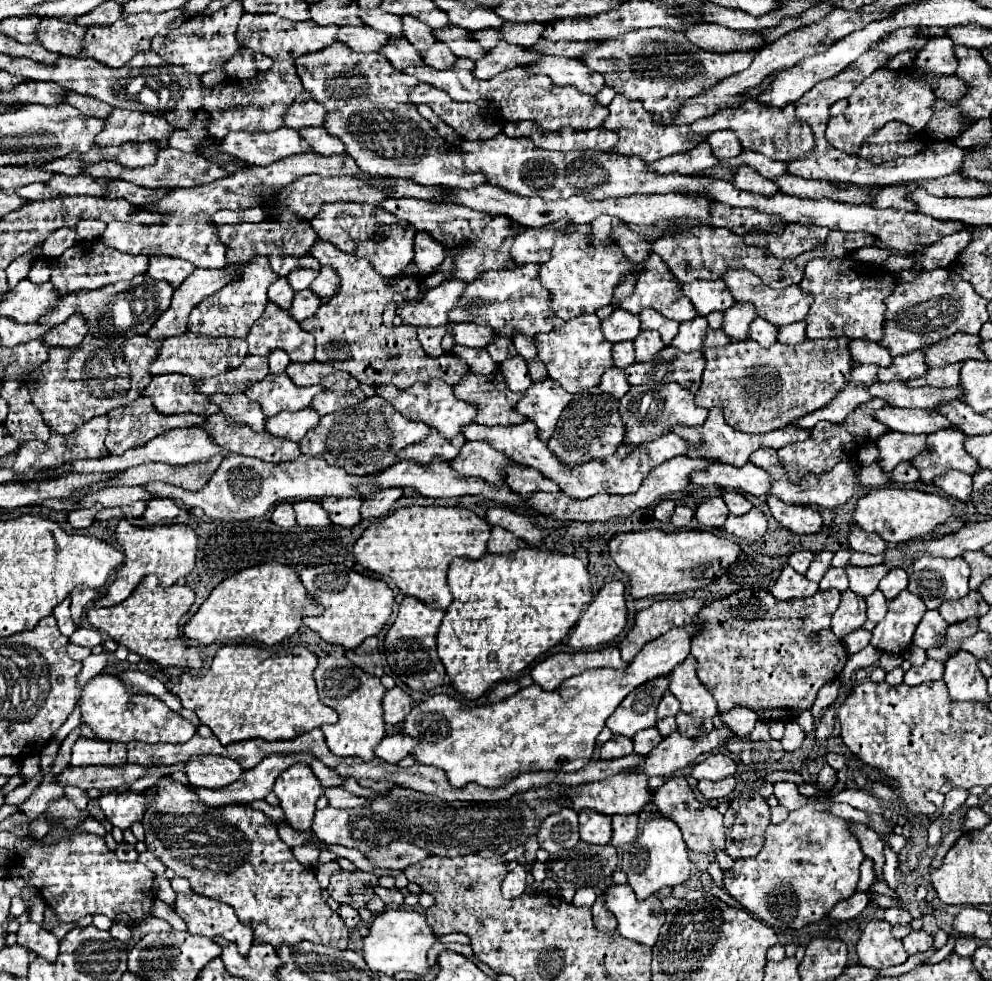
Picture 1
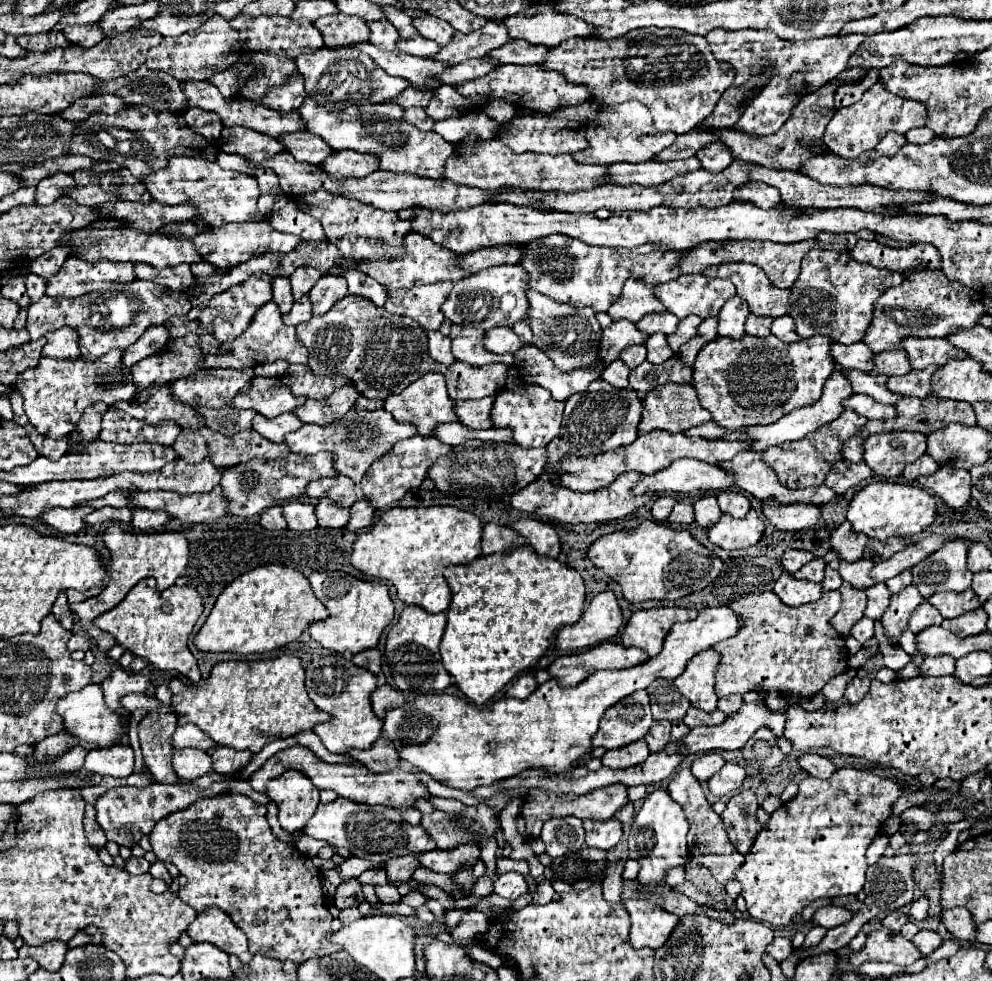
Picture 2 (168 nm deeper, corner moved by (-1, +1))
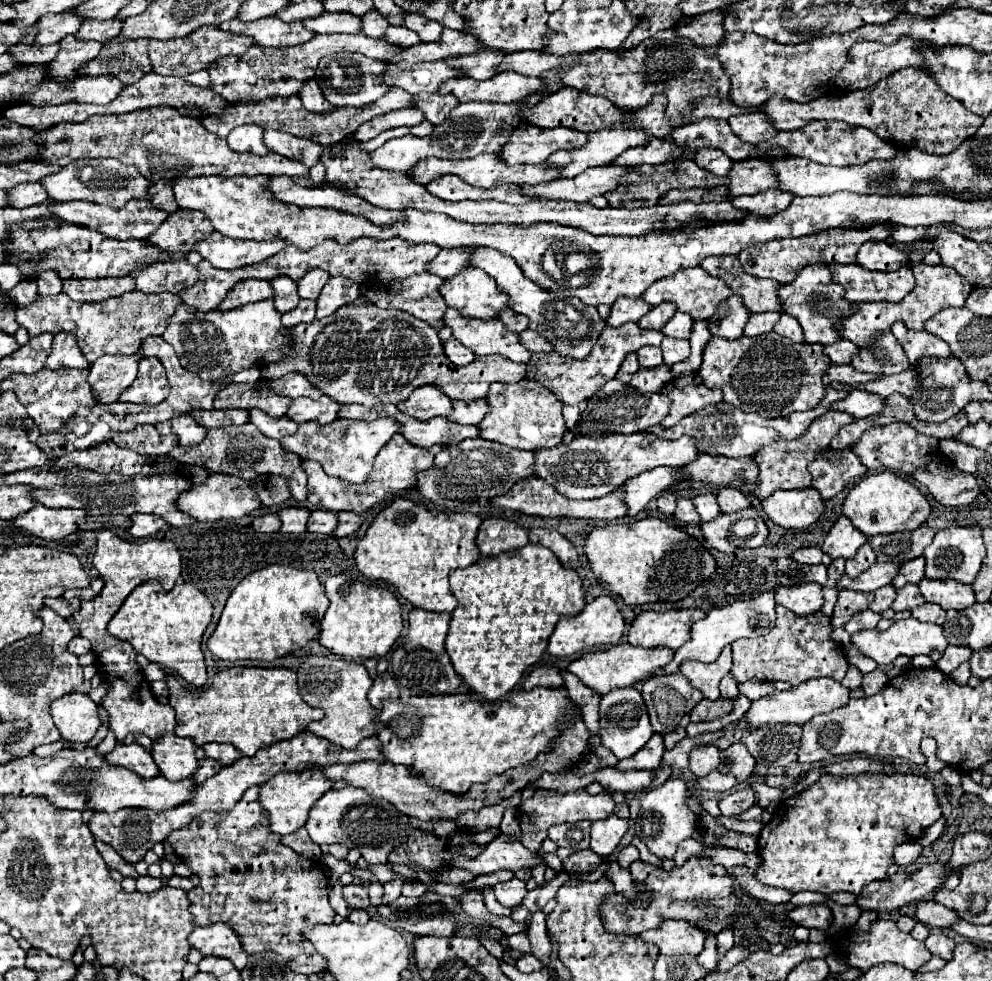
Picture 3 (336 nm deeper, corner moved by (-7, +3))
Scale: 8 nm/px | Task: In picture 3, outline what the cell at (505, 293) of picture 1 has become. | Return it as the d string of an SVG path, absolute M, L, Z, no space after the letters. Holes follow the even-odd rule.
M465 268L461 274L445 280L441 286L441 296L447 306L457 308L465 318L493 320L501 310L507 308L505 292L501 292L491 276L481 272L481 268Z

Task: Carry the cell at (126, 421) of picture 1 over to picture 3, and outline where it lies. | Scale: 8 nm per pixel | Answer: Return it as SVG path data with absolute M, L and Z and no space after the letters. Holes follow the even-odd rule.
M141 424L139 428L133 428L133 432L121 432L117 436L117 444L145 456L163 456L171 448L179 446L177 436L163 438L151 424Z

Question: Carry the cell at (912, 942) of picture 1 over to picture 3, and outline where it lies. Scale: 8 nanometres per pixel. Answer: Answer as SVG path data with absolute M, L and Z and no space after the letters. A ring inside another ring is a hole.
M933 932L933 934L927 936L925 946L927 946L927 950L929 950L931 954L935 954L935 956L939 956L939 958L943 958L943 960L951 960L955 942L953 942L949 936L941 934L941 932Z

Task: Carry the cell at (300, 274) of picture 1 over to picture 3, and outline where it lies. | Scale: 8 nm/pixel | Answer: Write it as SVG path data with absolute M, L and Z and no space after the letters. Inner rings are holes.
M321 268L309 270L309 272L297 282L297 286L299 286L299 296L301 296L301 298L309 298L309 300L317 300L319 292L321 292L321 288L325 286L327 280L329 280L329 274L327 274L325 270L321 270Z

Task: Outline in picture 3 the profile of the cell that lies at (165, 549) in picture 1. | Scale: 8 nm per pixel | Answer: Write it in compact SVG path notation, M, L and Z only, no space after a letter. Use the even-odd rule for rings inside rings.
M111 530L97 532L97 552L93 558L93 566L101 574L105 586L99 596L93 600L81 600L81 608L73 614L73 620L79 626L79 634L91 642L91 652L97 656L99 674L105 682L109 682L111 692L103 698L103 708L109 712L109 728L115 734L117 742L123 742L127 734L145 734L151 740L157 740L161 732L173 732L177 726L175 712L169 704L157 702L151 692L149 680L143 676L141 668L135 662L137 652L125 640L119 640L107 632L107 624L113 614L121 608L125 598L133 592L135 586L147 580L159 580L165 590L171 590L181 576L181 552L171 540L139 540L129 542L113 534Z

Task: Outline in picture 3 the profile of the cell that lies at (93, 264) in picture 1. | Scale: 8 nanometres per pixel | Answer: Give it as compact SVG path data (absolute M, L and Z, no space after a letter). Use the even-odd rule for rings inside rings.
M101 278L101 280L63 280L63 292L75 302L101 302L135 290L133 278Z

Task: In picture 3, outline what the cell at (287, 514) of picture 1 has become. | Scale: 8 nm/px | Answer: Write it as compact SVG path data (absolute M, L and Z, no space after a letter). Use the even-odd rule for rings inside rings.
M273 512L273 514L257 516L251 526L253 526L253 530L257 530L257 532L279 532L281 520L279 520L279 516Z

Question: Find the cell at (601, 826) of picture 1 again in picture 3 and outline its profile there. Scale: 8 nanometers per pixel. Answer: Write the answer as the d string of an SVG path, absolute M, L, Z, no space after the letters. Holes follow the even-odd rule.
M611 814L605 820L597 820L591 826L591 850L599 856L609 856L619 846L627 832L627 820Z

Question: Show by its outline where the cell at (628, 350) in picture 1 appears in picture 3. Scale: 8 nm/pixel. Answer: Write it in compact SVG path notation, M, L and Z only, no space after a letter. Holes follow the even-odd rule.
M657 346L641 348L641 352L637 352L637 358L639 358L639 364L641 364L641 366L645 366L645 368L655 368L655 366L663 364L661 348L657 348Z

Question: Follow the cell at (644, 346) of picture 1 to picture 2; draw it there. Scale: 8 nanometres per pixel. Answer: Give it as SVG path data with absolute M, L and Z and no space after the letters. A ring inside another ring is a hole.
M653 334L649 336L649 340L645 342L647 346L647 360L651 364L663 364L665 360L669 360L673 356L673 350L667 346L665 334Z

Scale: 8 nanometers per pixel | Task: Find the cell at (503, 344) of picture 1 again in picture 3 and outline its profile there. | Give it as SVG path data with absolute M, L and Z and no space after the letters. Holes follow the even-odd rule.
M635 322L623 324L621 328L609 328L601 332L597 338L597 344L593 346L593 352L585 360L573 360L573 358L563 358L555 352L533 352L531 360L527 362L527 378L539 380L545 388L549 388L563 404L571 406L581 406L587 398L591 398L607 380L615 378L621 362L625 360L627 354L637 352L643 346L659 346L663 340L661 330L643 330Z

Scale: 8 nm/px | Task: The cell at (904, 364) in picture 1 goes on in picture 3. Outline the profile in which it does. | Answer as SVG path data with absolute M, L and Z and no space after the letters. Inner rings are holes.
M885 332L875 344L861 348L859 356L853 358L853 368L859 372L899 374L903 370L909 370L911 364L901 344L897 344L897 338L891 332Z

